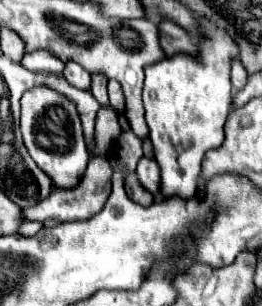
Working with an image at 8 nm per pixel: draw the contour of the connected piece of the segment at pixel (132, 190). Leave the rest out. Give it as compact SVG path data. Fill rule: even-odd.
M130 174L128 180L126 180L126 194L130 200L142 204L142 206L150 206L150 202L154 202L154 196L150 192L146 192L140 184L138 184L138 178L136 174Z

